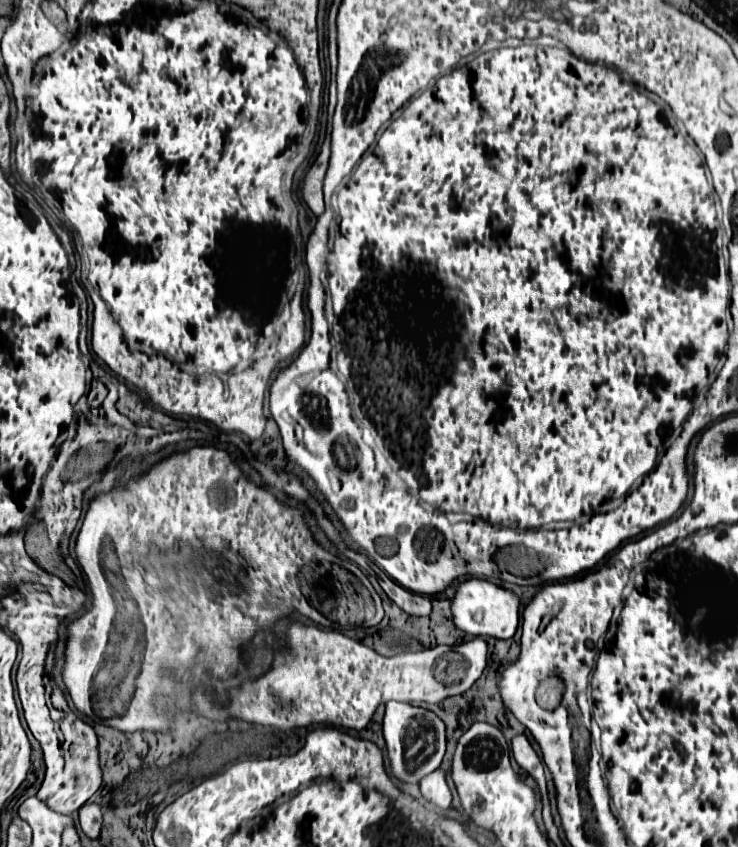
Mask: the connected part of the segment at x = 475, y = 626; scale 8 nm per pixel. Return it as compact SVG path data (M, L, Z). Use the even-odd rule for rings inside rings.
M472 577L458 587L456 597L452 599L452 617L454 617L454 625L470 635L510 639L520 623L520 597L486 579Z

